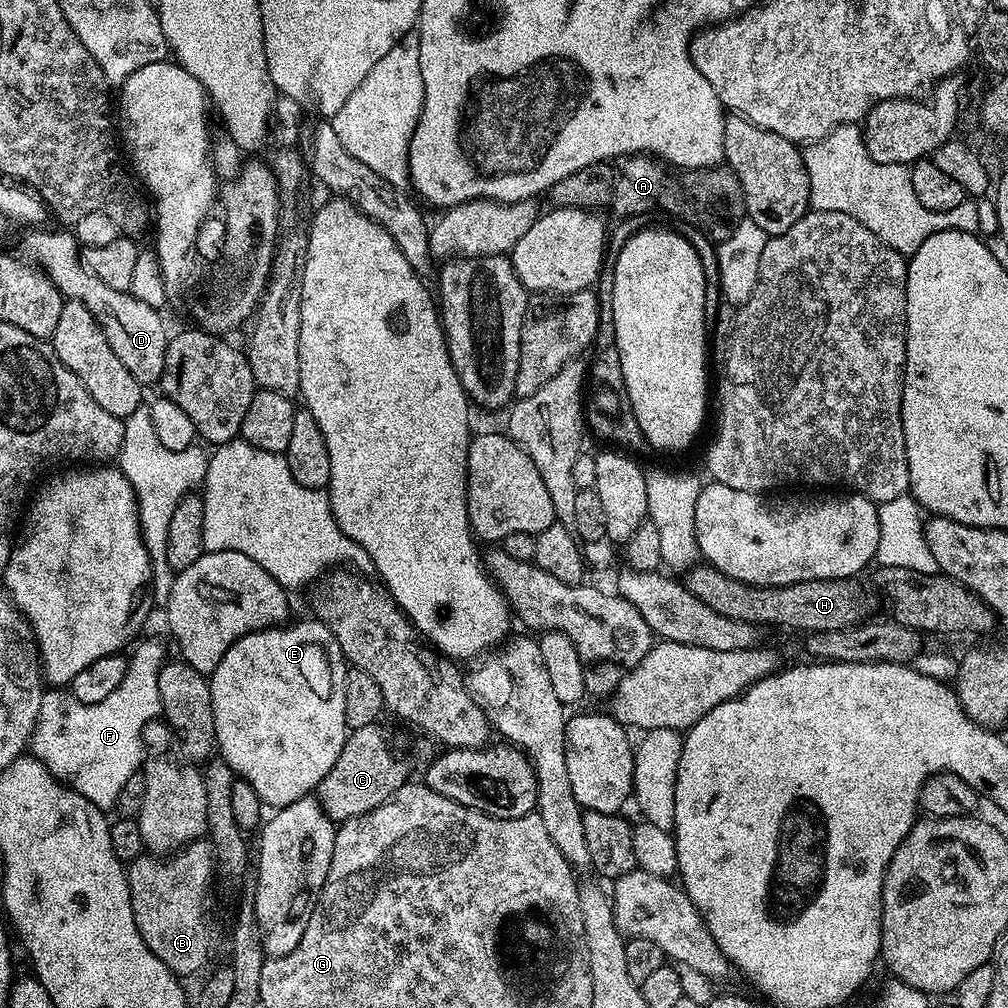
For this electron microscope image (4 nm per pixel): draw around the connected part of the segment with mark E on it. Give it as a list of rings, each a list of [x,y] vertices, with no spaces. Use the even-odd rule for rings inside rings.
[[[315,618],[300,620],[297,624],[292,623],[288,622],[283,626],[263,628],[238,638],[238,642],[234,642],[230,646],[230,650],[226,650],[222,662],[218,662],[218,666],[210,674],[214,730],[216,731],[216,748],[218,749],[219,759],[226,761],[230,770],[235,772],[239,779],[250,782],[250,786],[254,786],[254,794],[258,794],[260,801],[272,810],[285,808],[290,806],[290,802],[298,802],[303,796],[315,793],[316,787],[322,782],[322,778],[326,778],[326,774],[330,774],[330,766],[334,766],[334,762],[338,762],[338,754],[342,754],[342,746],[350,731],[346,722],[346,690],[344,689],[350,668],[334,638],[334,634],[321,620]]]

